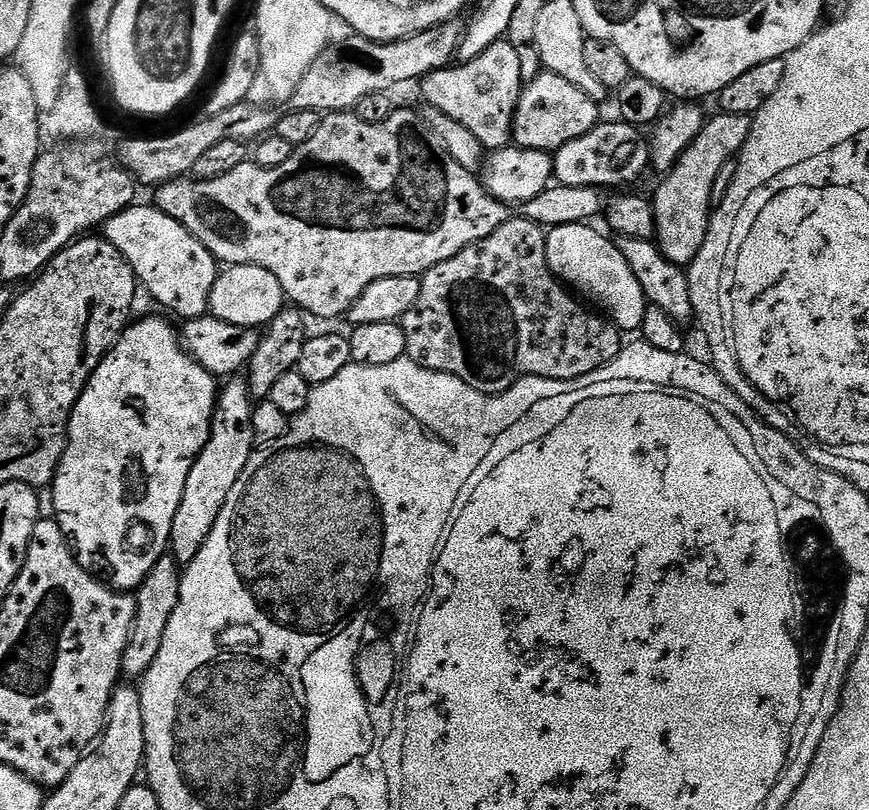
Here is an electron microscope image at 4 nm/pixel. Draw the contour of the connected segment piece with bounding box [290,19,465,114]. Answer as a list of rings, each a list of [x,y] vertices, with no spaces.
[[[459,19],[450,20],[404,40],[391,40],[385,44],[355,34],[348,34],[341,44],[329,43],[296,86],[290,101],[291,109],[314,109],[321,114],[351,111],[370,94],[389,93],[396,86],[419,81],[433,71],[449,67],[465,32],[465,25],[460,23]]]

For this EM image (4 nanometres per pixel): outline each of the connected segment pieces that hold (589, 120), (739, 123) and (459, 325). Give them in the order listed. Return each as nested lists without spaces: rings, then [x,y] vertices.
[[[541,71],[533,80],[527,81],[520,95],[512,124],[515,147],[552,152],[574,138],[582,138],[582,134],[595,128],[601,119],[596,108],[599,108],[597,101],[578,90],[578,86],[566,82],[566,78],[558,78],[552,72]]]
[[[720,112],[709,119],[700,131],[700,136],[685,150],[680,161],[672,167],[672,171],[663,177],[664,180],[656,188],[656,196],[651,197],[656,230],[655,243],[660,246],[660,253],[670,262],[687,266],[702,250],[702,242],[706,242],[708,222],[712,218],[714,205],[712,191],[714,181],[722,166],[728,160],[735,160],[740,155],[742,146],[752,129],[752,117],[739,116],[729,112]]]
[[[509,218],[490,238],[466,246],[454,258],[425,272],[418,302],[402,321],[407,359],[426,370],[450,374],[487,396],[499,396],[528,376],[577,380],[609,364],[622,347],[620,329],[603,315],[587,312],[550,270],[545,229],[530,219],[519,219]]]

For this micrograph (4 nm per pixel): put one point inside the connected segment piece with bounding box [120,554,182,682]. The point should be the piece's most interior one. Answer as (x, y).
(157, 596)

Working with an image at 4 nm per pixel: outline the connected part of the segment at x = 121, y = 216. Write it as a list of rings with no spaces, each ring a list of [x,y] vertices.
[[[155,206],[125,208],[103,225],[102,236],[126,258],[136,272],[137,281],[150,290],[161,309],[180,316],[181,321],[209,315],[208,303],[218,275],[218,261],[186,226],[170,218],[170,214]]]

